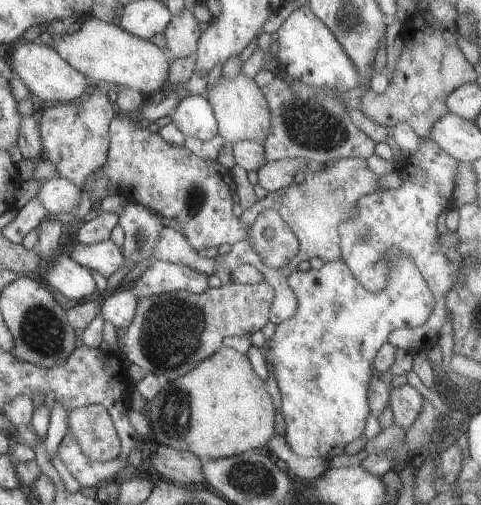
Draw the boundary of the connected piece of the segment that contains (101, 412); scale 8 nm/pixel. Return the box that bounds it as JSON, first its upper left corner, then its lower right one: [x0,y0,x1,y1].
[68,405,121,462]

